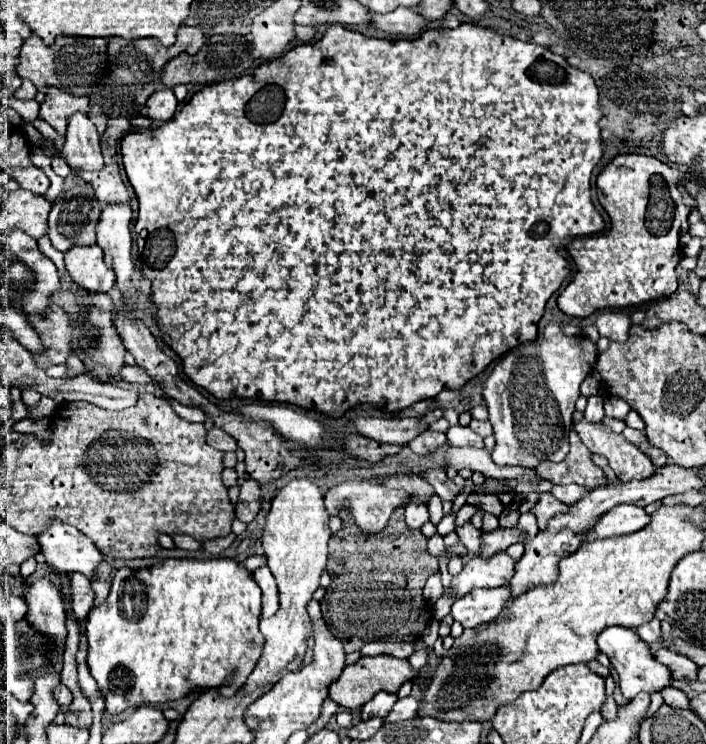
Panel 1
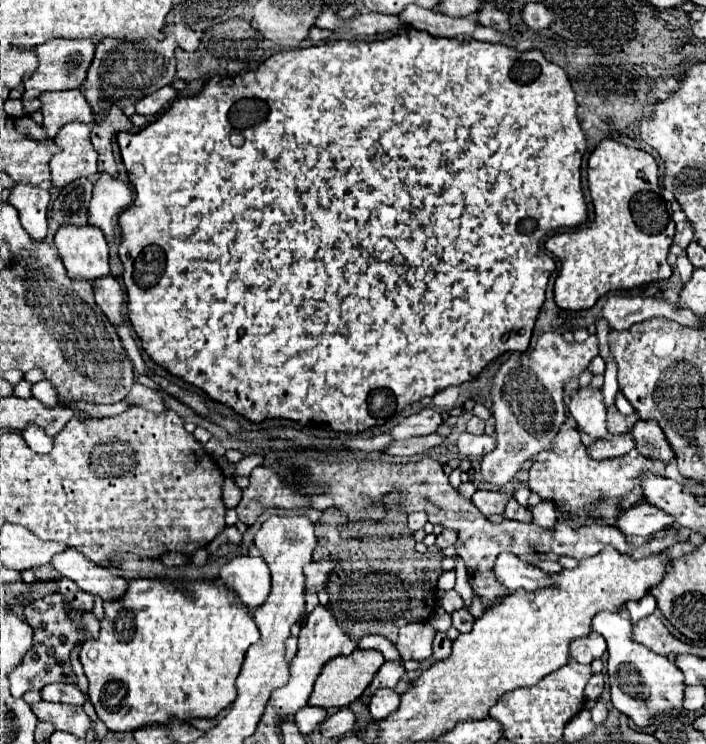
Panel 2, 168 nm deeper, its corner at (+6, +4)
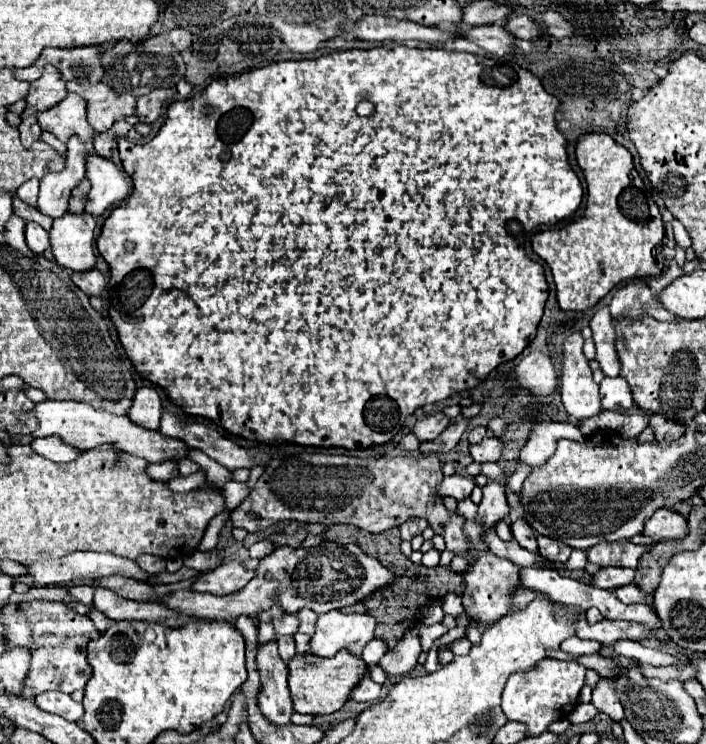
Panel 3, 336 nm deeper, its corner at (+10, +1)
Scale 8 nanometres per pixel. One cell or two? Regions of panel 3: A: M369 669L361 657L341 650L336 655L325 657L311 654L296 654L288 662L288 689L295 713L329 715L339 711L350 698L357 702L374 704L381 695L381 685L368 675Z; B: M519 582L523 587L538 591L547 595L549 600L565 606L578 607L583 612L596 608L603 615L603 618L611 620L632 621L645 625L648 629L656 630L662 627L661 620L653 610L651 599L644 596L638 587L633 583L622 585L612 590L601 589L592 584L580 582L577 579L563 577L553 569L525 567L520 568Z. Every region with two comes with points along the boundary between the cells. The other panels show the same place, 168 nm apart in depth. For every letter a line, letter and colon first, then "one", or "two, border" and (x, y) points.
A: two, border (367, 672), (357, 681), (348, 695), (349, 698)
B: two, border (612, 590), (611, 592), (624, 603), (639, 601), (650, 603)

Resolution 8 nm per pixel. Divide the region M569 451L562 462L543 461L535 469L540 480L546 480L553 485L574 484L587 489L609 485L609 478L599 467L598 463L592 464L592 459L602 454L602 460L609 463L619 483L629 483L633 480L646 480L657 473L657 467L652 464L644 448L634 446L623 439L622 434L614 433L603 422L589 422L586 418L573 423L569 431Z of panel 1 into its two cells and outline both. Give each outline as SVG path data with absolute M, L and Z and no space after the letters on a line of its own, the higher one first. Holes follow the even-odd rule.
M582 418L582 420L573 423L573 428L578 433L579 439L590 450L590 453L593 453L594 457L602 454L600 458L609 463L619 483L646 480L657 473L657 467L652 464L644 448L634 446L628 440L623 439L622 434L614 433L610 428L607 428L603 422L589 422L586 418Z
M572 427L569 431L569 451L562 462L543 461L535 469L540 480L546 480L553 485L574 484L587 489L609 485L609 478L599 467L593 453L586 448Z

